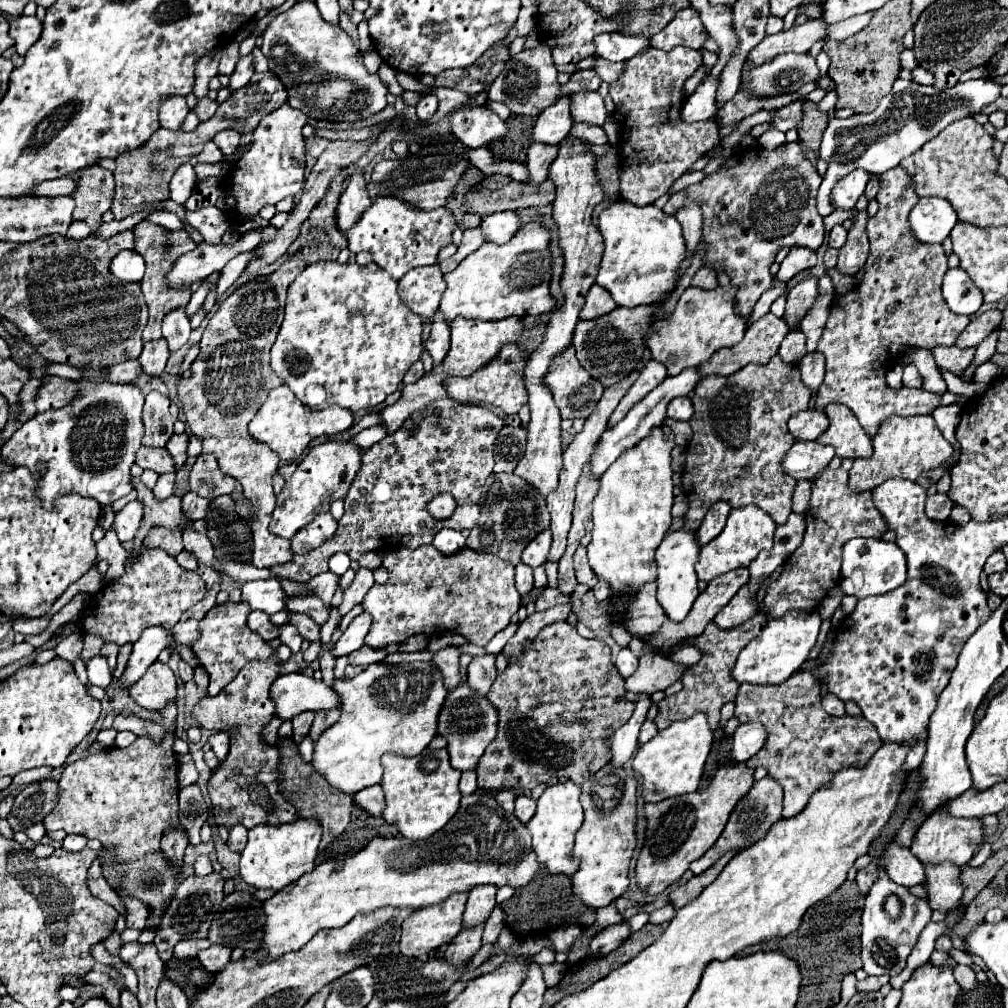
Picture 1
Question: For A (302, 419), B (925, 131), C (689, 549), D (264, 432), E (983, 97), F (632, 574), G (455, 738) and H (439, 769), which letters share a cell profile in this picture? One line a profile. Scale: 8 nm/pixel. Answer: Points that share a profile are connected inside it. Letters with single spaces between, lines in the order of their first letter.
A D
B E
C
F
G
H

